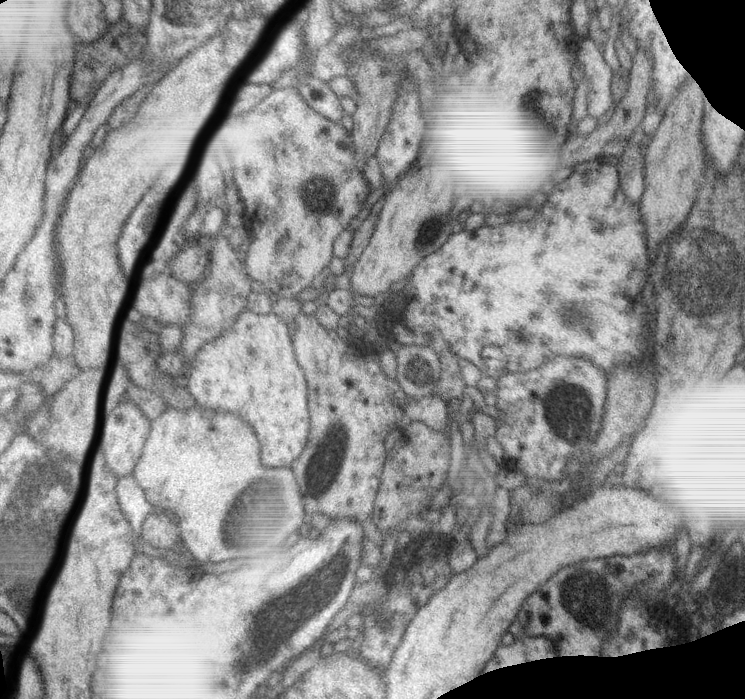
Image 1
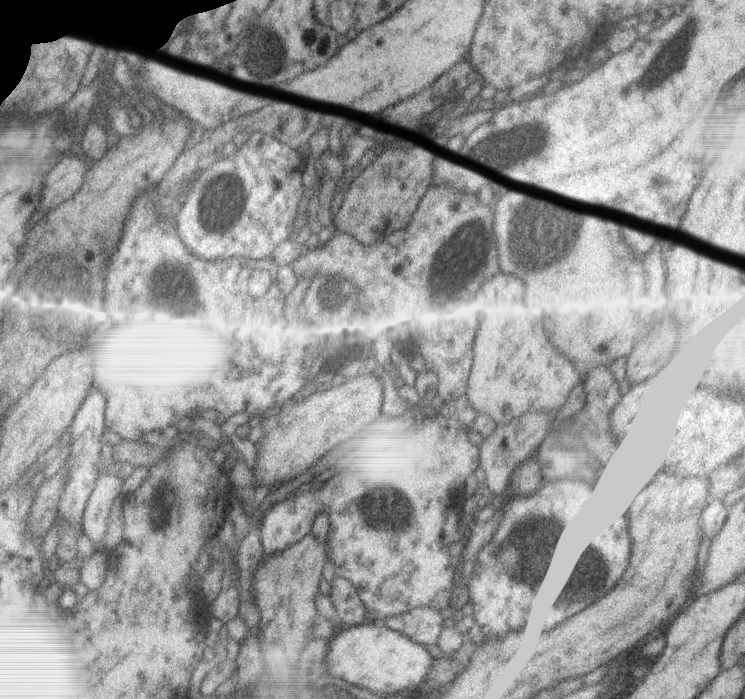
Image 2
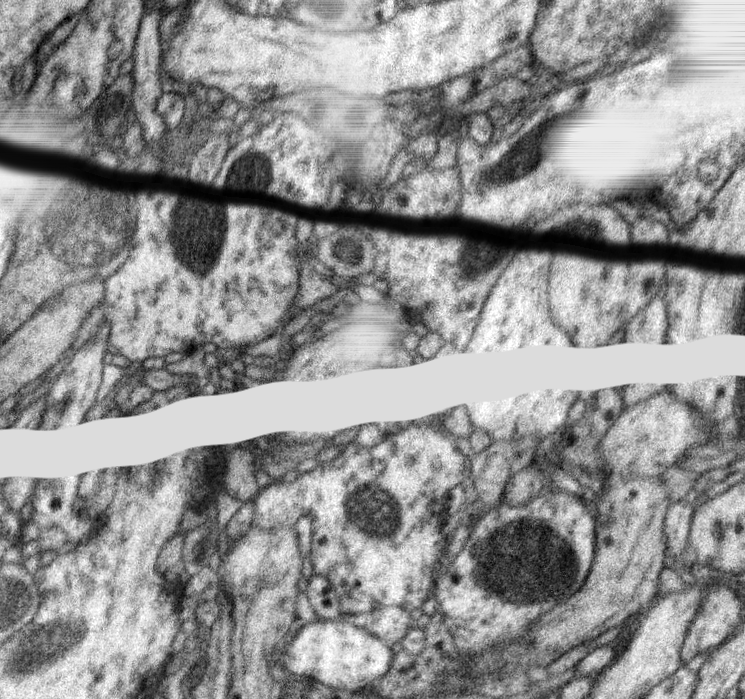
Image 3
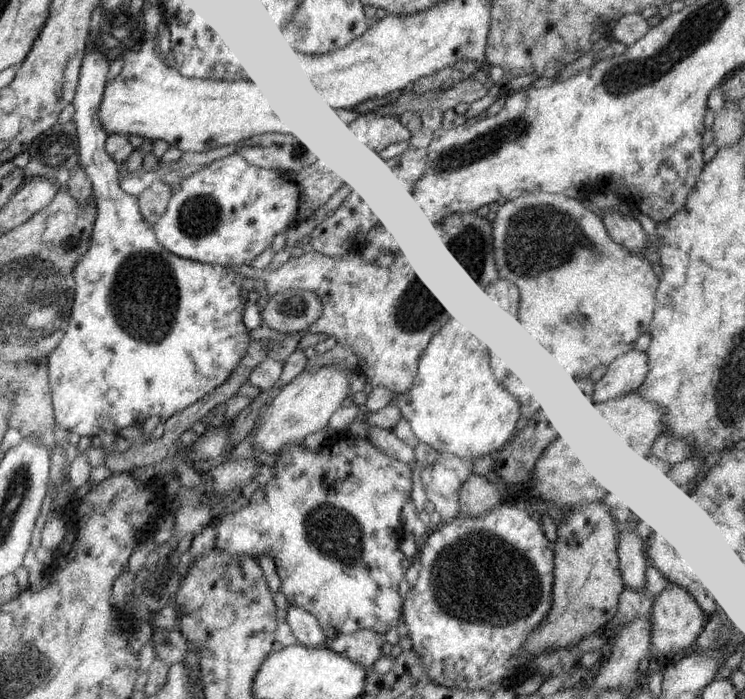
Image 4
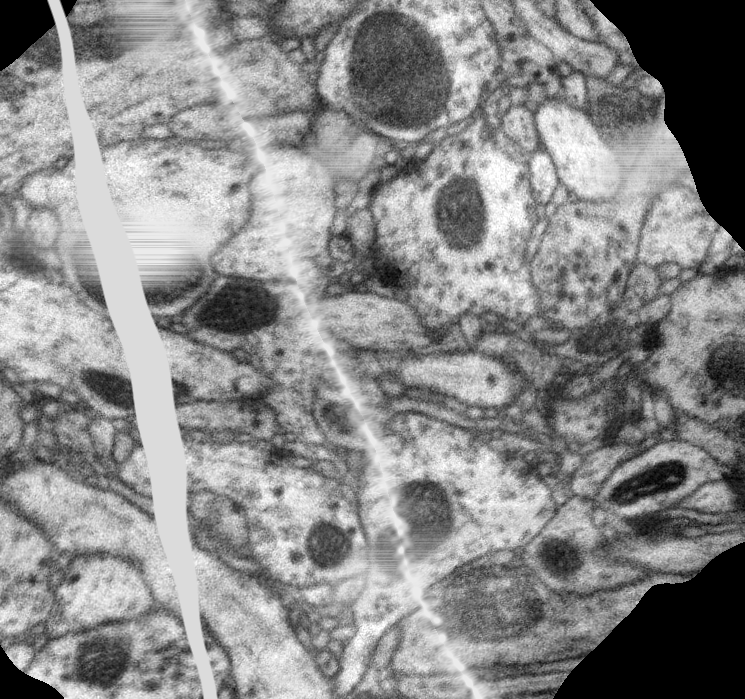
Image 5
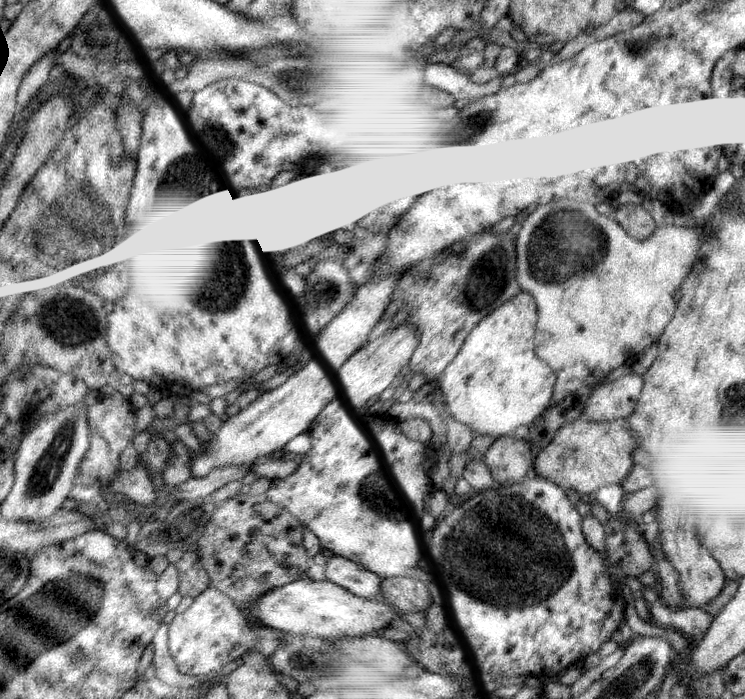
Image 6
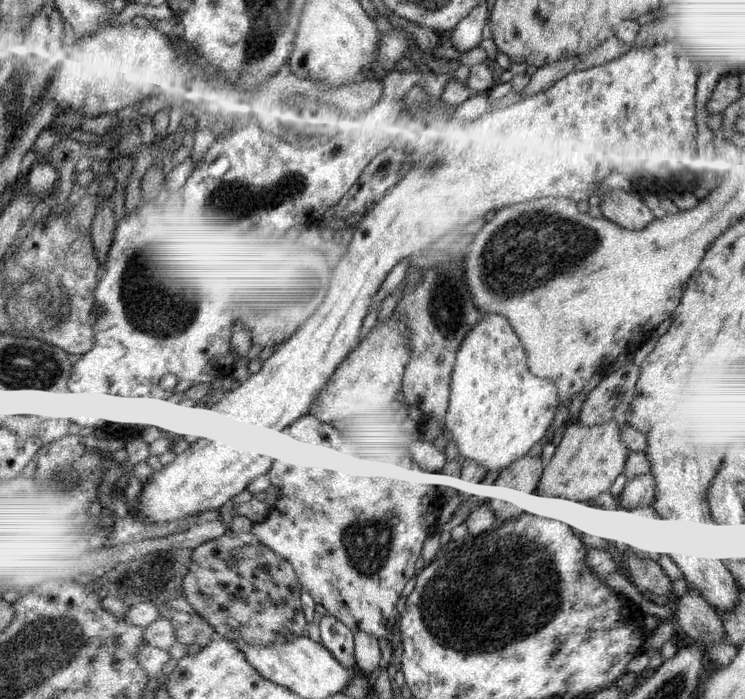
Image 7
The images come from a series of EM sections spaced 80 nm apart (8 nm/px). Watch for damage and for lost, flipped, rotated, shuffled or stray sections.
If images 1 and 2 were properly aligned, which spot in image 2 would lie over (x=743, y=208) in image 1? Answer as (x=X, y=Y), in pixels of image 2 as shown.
(x=9, y=336)

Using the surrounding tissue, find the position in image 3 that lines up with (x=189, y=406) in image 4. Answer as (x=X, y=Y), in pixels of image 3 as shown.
(x=235, y=341)

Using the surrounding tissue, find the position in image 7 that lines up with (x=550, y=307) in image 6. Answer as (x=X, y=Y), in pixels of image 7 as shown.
(x=525, y=317)

